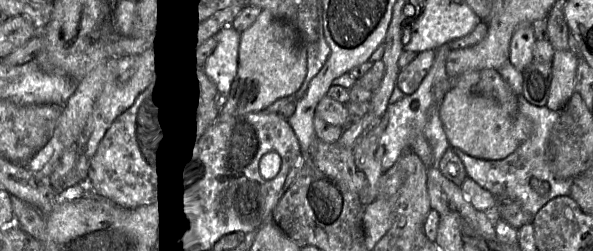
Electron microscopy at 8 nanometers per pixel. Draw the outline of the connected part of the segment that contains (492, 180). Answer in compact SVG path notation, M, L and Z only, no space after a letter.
M509 61L504 63L498 72L503 80L518 95L518 112L527 117L533 125L530 137L525 140L510 155L501 160L483 160L472 157L458 148L453 148L461 159L467 176L482 188L493 194L497 201L512 200L520 204L522 210L535 216L537 212L551 199L570 194L573 178L559 178L553 172L550 149L550 136L560 112L550 110L545 106L535 106L522 95L522 72L518 71Z

